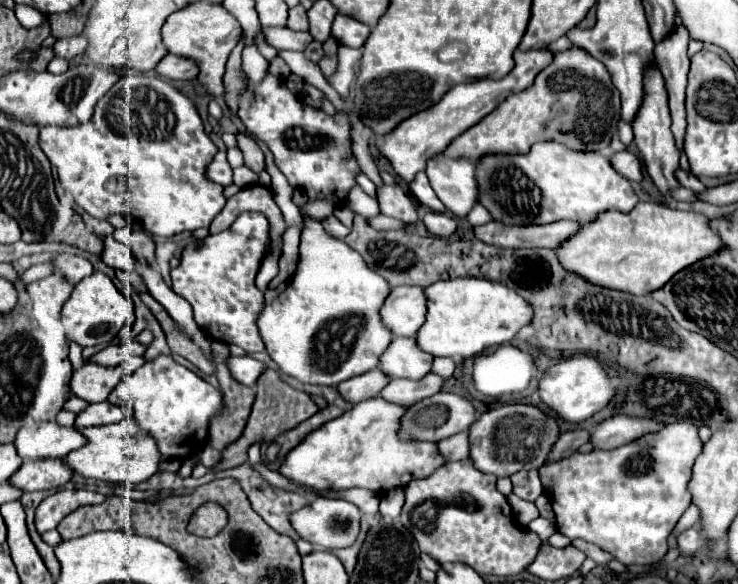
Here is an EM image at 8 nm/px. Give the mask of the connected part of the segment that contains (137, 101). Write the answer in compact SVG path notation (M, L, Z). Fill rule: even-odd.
M123 74L115 84L113 88L97 102L95 106L95 116L89 124L81 124L77 128L43 128L41 130L41 136L39 136L39 144L43 148L43 152L47 154L47 158L51 160L51 164L57 168L57 174L59 174L59 180L61 180L61 186L65 190L69 190L75 198L75 202L85 210L89 212L93 218L109 218L113 214L131 214L133 220L137 220L149 234L153 236L165 236L165 238L171 238L175 234L181 234L185 230L197 230L197 228L209 228L209 224L213 222L213 218L223 210L227 198L223 194L225 186L213 182L207 178L207 166L211 164L213 156L217 154L217 146L213 144L213 140L205 134L203 130L203 122L193 106L193 102L183 96L179 90L175 90L167 80L159 78L159 76L141 76L141 74Z

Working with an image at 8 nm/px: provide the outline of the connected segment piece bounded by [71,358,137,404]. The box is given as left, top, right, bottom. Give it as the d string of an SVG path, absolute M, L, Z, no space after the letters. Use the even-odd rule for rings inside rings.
M127 360L125 364L117 368L101 368L97 364L85 362L83 368L73 372L71 378L71 392L73 396L93 404L93 402L103 402L111 394L111 390L117 386L119 378L133 372L137 368L137 360Z

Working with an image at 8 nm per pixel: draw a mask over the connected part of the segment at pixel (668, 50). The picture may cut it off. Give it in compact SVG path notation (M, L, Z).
M677 20L677 32L665 44L655 46L655 62L659 72L665 78L665 88L669 94L669 110L671 110L671 132L675 136L675 144L683 150L685 140L685 86L687 86L687 72L689 72L689 58L687 58L687 44L689 32L681 20Z

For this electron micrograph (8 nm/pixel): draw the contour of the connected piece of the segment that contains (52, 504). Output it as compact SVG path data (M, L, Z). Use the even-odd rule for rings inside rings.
M61 490L49 498L45 498L35 510L35 526L37 532L43 534L47 530L57 528L57 524L73 510L85 504L101 504L107 496L89 490Z

